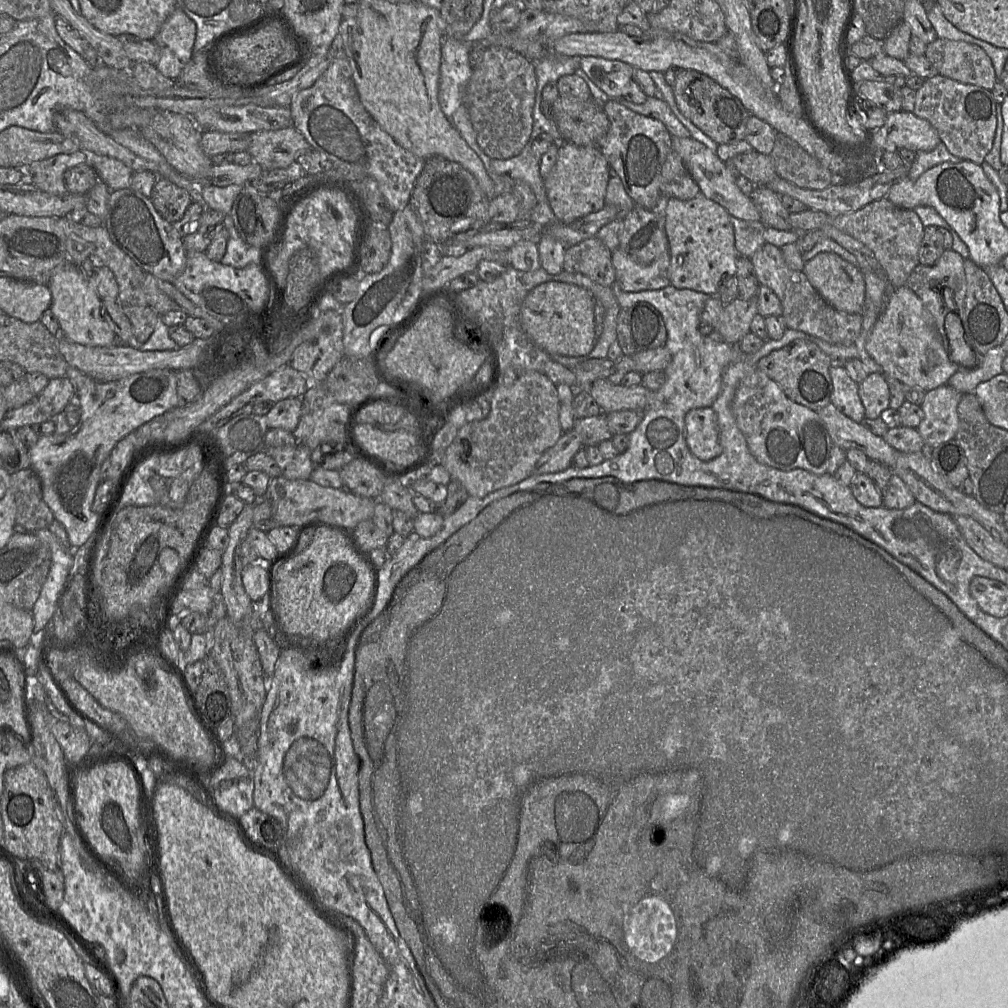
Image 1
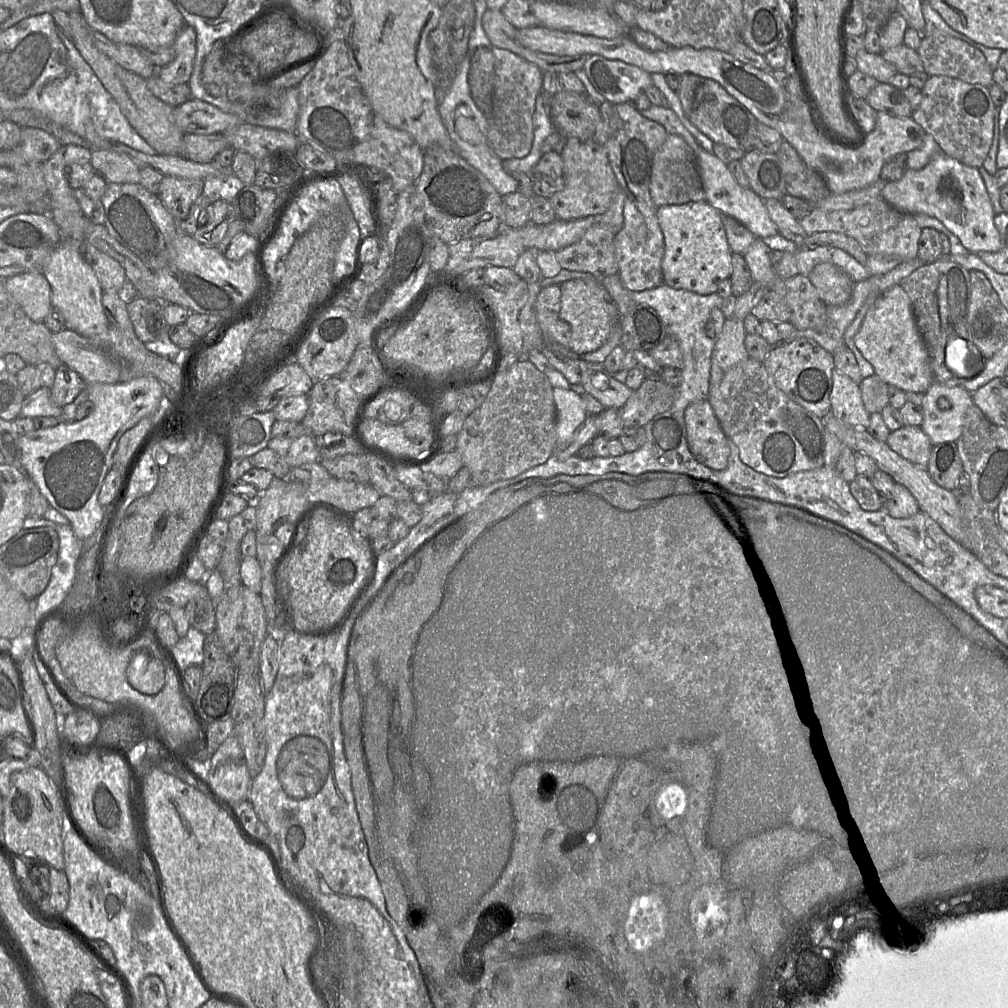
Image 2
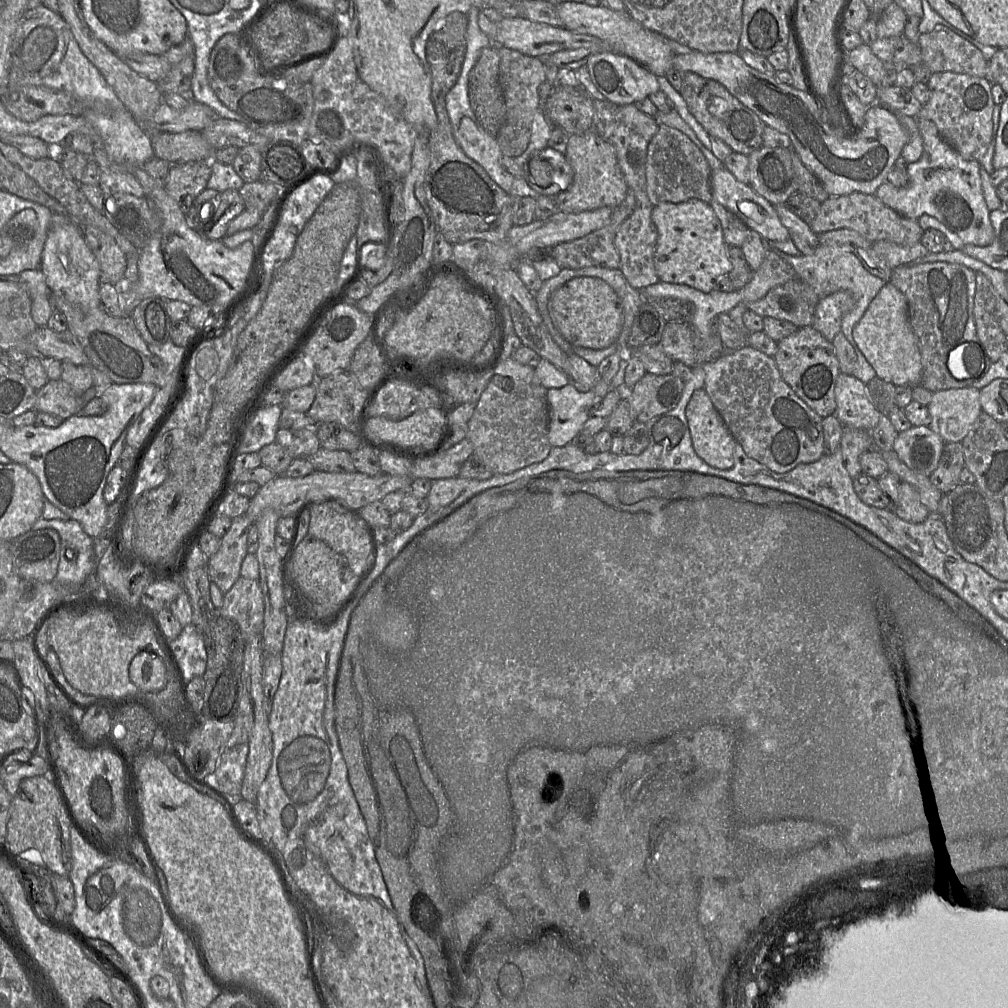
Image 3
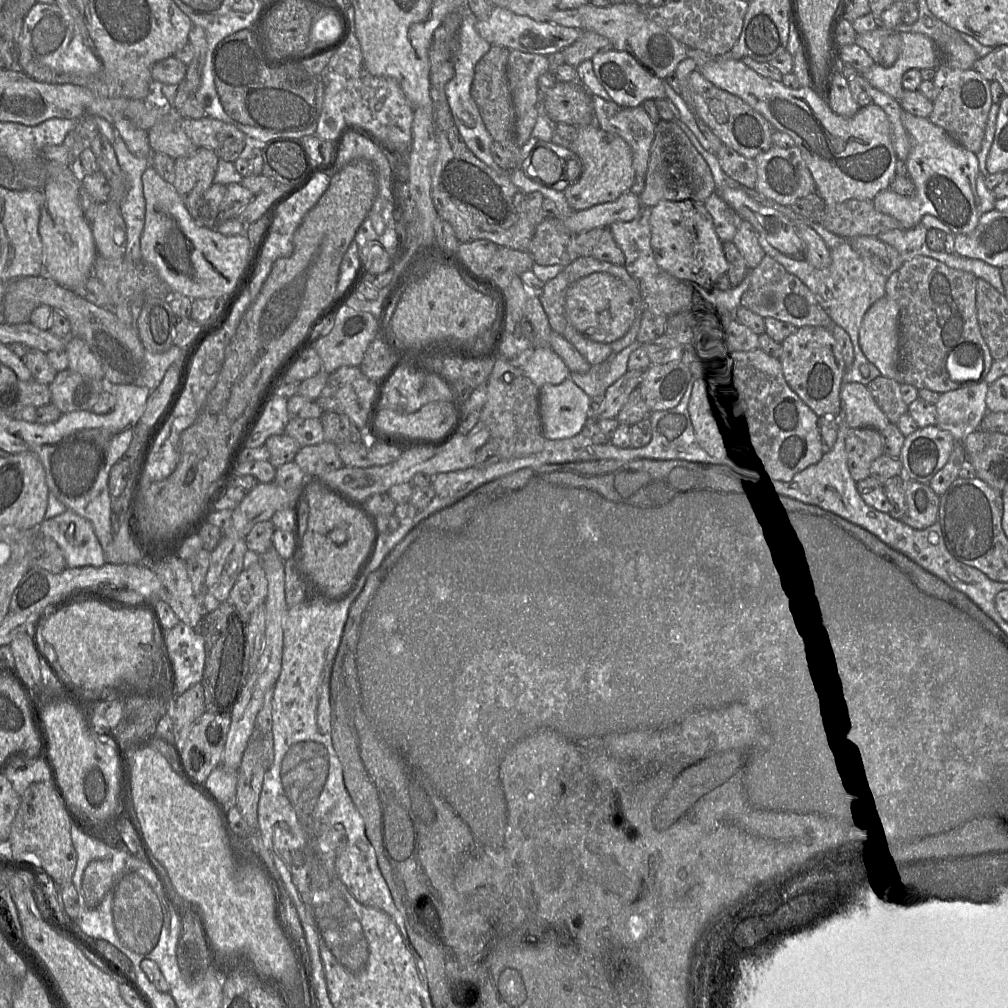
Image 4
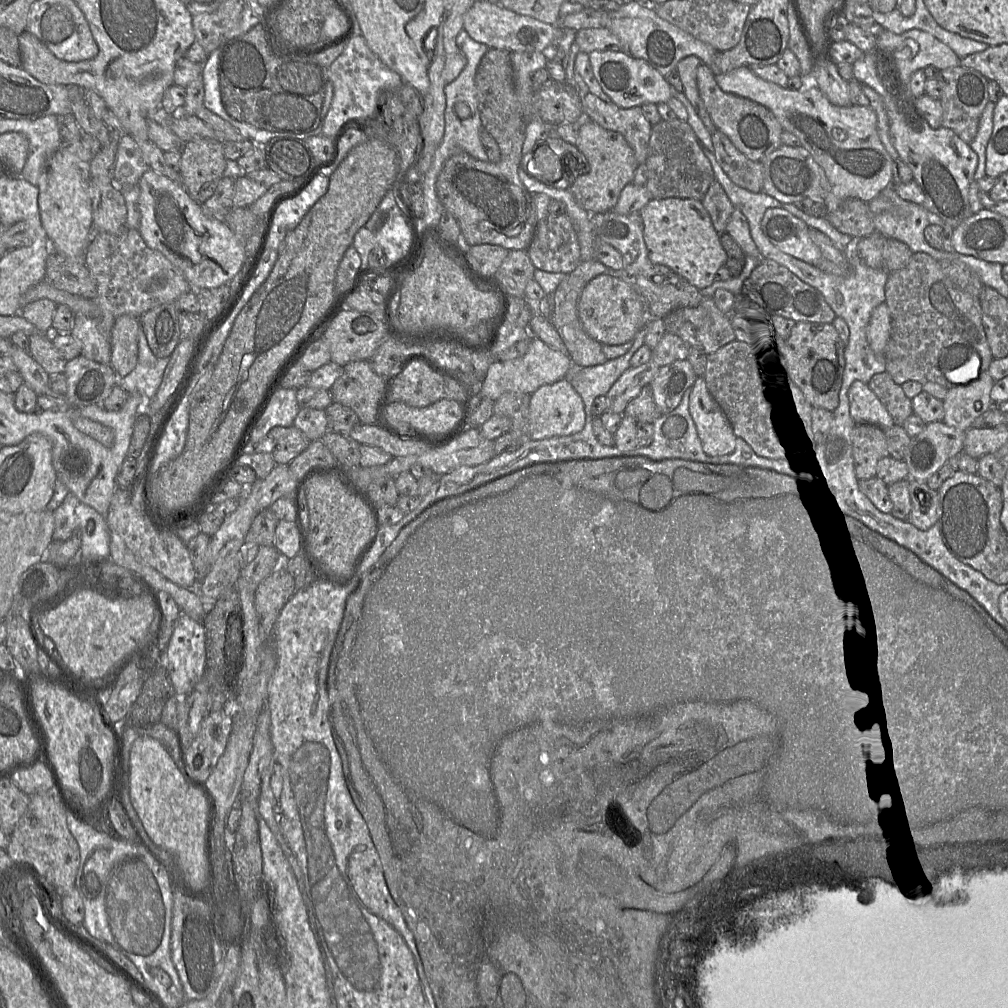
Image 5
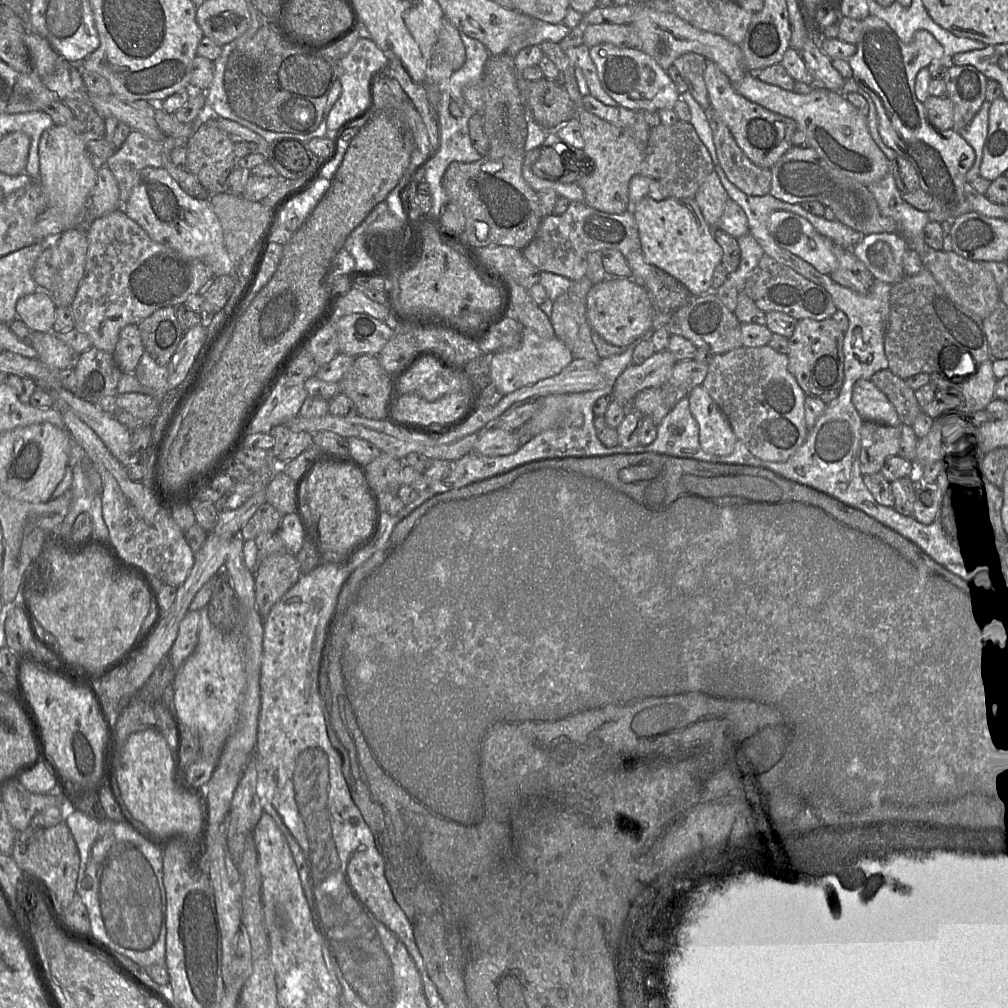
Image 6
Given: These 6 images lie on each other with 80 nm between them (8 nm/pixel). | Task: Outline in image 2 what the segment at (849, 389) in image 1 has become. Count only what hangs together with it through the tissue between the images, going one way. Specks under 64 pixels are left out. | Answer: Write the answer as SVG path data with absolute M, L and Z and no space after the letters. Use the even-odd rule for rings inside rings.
M836 368L832 373L831 413L841 421L867 429L871 414L865 409L860 386Z

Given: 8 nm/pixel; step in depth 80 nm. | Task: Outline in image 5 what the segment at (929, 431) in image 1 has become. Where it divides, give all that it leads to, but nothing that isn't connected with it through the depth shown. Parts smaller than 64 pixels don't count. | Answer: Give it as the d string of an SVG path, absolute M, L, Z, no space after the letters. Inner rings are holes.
M986 370L976 380L948 389L942 400L945 413L943 422L964 432L970 429L974 420L992 407L990 391L994 383Z

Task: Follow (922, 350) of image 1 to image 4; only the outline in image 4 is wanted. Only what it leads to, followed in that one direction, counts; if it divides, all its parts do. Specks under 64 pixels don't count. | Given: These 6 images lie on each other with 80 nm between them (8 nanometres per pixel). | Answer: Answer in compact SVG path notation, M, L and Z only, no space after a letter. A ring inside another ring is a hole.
M888 296L877 300L865 313L859 329L859 344L881 376L898 381L899 315L896 301Z

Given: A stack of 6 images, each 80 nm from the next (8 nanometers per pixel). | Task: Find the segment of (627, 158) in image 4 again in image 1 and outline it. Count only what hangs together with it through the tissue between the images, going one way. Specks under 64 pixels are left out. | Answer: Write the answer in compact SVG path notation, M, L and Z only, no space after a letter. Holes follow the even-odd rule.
M562 143L551 172L543 179L546 195L556 221L571 223L605 205L605 194L610 178L610 166L598 146L576 146Z

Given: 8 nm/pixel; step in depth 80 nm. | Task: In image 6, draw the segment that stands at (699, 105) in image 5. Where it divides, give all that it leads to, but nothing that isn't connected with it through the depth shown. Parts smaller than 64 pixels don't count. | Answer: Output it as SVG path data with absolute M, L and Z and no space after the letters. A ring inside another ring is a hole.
M685 53L672 64L688 86L688 91L698 104L706 111L710 106L708 92L704 81L704 64L706 59L696 53Z

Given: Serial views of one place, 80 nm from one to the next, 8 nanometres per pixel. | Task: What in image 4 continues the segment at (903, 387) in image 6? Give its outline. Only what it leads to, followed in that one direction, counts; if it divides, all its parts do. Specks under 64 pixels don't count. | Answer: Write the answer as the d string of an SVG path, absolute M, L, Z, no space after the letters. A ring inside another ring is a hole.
M880 375L869 382L867 388L890 423L896 424L908 412L909 405L902 399L898 381Z

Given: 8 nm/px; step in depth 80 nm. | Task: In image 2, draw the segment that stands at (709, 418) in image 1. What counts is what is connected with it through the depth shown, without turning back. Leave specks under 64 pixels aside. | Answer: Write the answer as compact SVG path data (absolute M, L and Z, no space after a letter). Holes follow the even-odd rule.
M709 399L690 403L684 411L684 420L692 454L706 465L726 465L730 455L730 441Z

